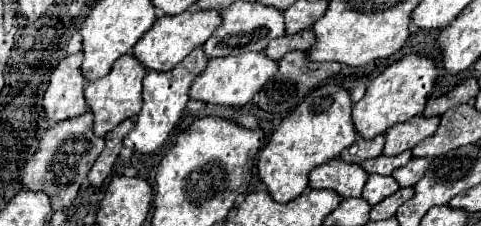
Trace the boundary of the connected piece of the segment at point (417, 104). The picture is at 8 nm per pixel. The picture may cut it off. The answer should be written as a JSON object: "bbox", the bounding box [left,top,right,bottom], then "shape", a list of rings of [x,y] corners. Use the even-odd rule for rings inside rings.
{"bbox":[353,55,437,139],"shape":[[[407,55],[401,61],[387,67],[377,79],[367,85],[367,93],[359,103],[353,105],[353,125],[357,133],[365,139],[373,139],[375,135],[385,133],[389,127],[397,123],[405,123],[415,115],[421,115],[427,103],[427,93],[433,89],[437,79],[437,67],[429,57]]]}

